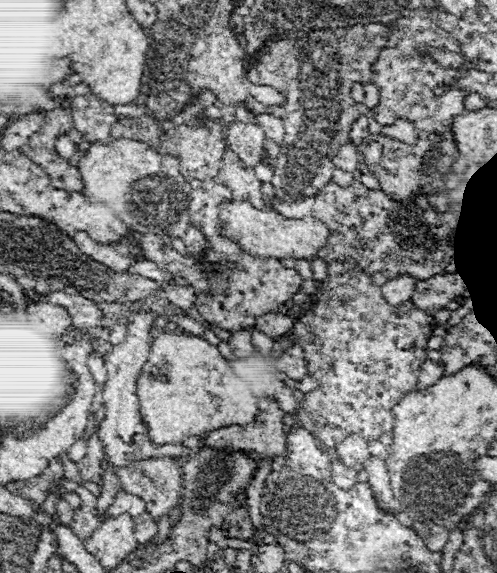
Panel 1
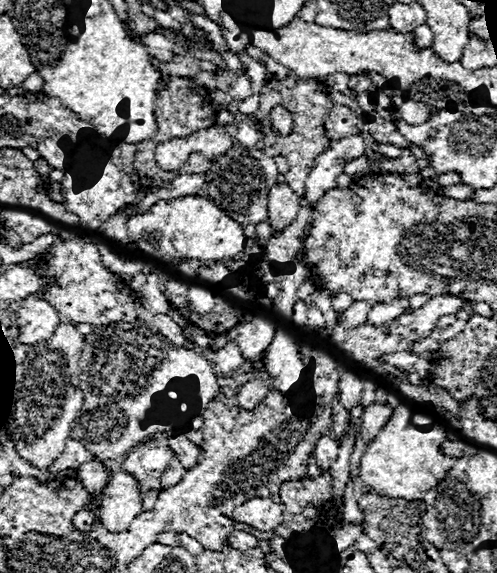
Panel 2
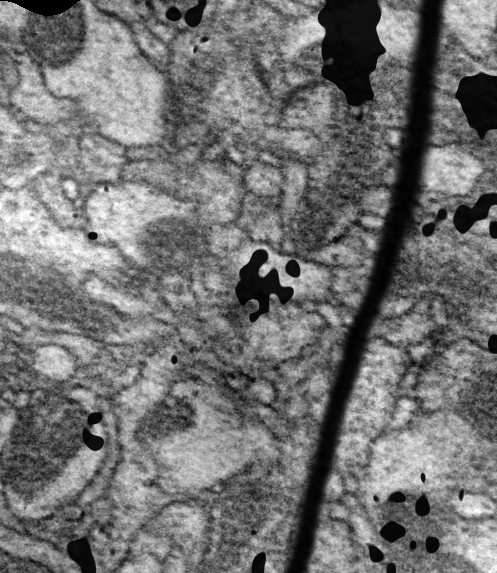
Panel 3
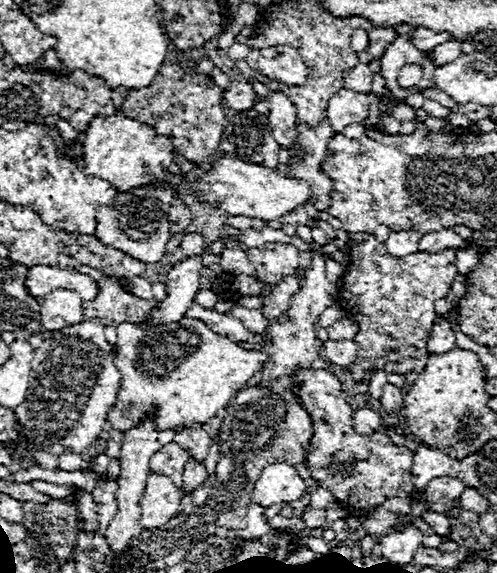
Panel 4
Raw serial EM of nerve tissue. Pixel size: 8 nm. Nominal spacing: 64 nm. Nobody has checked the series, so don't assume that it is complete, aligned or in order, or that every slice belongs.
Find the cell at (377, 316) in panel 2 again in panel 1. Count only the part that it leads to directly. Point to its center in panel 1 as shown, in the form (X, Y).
(447, 291)

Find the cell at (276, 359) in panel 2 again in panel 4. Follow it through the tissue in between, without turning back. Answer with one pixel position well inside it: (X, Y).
(362, 471)

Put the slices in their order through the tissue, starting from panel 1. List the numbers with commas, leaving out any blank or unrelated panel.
1, 3, 4, 2

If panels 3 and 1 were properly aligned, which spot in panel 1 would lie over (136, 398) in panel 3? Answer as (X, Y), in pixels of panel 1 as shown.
(122, 356)

